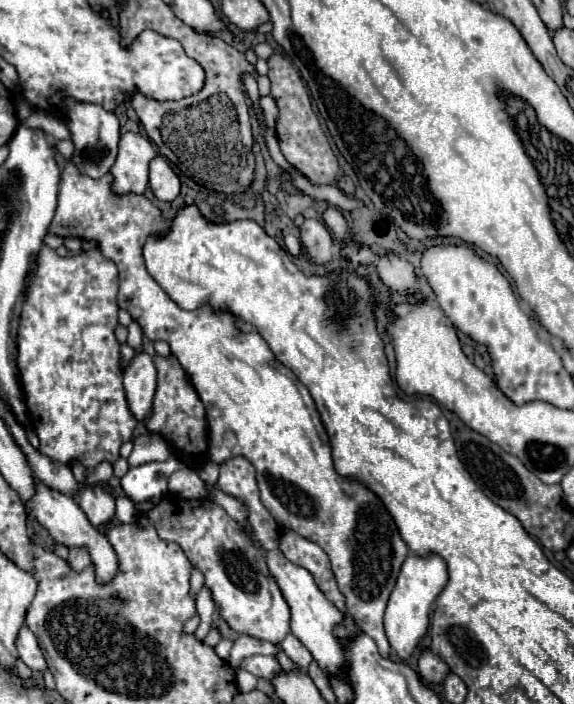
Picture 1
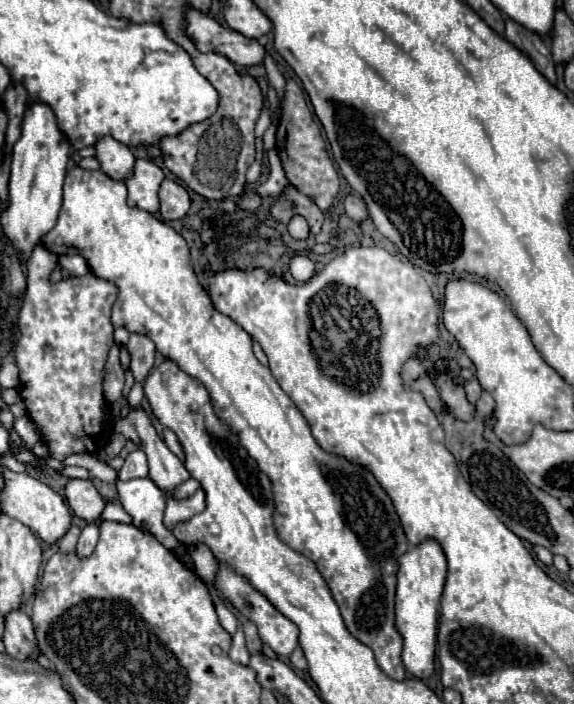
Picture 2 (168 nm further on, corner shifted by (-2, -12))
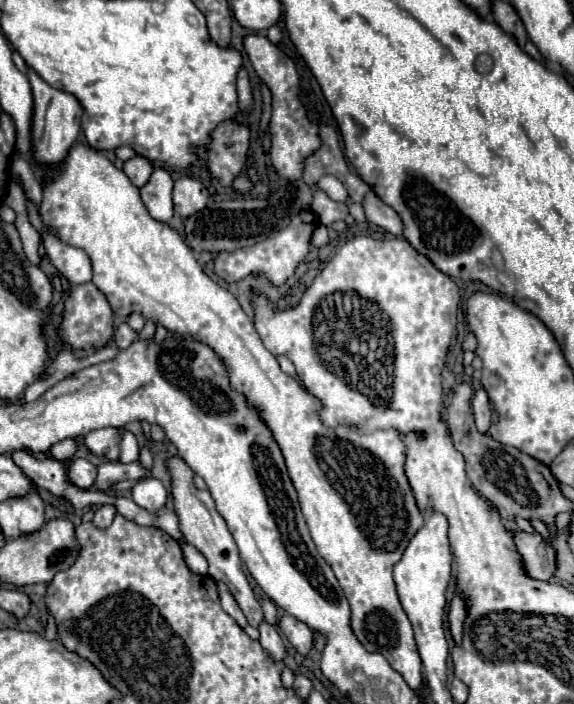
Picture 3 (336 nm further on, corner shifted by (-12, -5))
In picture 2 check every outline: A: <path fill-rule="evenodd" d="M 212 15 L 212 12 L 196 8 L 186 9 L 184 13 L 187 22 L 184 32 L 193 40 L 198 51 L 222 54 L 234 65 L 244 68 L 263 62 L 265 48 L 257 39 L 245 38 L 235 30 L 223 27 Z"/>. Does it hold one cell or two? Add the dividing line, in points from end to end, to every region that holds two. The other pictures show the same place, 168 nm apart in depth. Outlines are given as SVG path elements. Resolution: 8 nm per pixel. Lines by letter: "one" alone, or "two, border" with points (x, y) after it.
A: one

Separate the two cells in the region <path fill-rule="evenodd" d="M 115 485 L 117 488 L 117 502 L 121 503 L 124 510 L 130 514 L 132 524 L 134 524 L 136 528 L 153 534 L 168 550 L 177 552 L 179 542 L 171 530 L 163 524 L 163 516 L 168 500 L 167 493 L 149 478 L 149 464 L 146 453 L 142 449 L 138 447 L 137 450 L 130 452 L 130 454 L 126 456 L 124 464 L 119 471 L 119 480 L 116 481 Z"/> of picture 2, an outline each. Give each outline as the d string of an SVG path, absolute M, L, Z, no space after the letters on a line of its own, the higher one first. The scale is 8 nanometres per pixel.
M138 447L130 452L119 471L119 480L127 481L135 478L149 477L149 464L146 453Z
M149 477L117 480L115 485L117 502L130 514L132 524L153 534L168 550L177 552L179 542L171 530L163 524L168 500L166 491Z

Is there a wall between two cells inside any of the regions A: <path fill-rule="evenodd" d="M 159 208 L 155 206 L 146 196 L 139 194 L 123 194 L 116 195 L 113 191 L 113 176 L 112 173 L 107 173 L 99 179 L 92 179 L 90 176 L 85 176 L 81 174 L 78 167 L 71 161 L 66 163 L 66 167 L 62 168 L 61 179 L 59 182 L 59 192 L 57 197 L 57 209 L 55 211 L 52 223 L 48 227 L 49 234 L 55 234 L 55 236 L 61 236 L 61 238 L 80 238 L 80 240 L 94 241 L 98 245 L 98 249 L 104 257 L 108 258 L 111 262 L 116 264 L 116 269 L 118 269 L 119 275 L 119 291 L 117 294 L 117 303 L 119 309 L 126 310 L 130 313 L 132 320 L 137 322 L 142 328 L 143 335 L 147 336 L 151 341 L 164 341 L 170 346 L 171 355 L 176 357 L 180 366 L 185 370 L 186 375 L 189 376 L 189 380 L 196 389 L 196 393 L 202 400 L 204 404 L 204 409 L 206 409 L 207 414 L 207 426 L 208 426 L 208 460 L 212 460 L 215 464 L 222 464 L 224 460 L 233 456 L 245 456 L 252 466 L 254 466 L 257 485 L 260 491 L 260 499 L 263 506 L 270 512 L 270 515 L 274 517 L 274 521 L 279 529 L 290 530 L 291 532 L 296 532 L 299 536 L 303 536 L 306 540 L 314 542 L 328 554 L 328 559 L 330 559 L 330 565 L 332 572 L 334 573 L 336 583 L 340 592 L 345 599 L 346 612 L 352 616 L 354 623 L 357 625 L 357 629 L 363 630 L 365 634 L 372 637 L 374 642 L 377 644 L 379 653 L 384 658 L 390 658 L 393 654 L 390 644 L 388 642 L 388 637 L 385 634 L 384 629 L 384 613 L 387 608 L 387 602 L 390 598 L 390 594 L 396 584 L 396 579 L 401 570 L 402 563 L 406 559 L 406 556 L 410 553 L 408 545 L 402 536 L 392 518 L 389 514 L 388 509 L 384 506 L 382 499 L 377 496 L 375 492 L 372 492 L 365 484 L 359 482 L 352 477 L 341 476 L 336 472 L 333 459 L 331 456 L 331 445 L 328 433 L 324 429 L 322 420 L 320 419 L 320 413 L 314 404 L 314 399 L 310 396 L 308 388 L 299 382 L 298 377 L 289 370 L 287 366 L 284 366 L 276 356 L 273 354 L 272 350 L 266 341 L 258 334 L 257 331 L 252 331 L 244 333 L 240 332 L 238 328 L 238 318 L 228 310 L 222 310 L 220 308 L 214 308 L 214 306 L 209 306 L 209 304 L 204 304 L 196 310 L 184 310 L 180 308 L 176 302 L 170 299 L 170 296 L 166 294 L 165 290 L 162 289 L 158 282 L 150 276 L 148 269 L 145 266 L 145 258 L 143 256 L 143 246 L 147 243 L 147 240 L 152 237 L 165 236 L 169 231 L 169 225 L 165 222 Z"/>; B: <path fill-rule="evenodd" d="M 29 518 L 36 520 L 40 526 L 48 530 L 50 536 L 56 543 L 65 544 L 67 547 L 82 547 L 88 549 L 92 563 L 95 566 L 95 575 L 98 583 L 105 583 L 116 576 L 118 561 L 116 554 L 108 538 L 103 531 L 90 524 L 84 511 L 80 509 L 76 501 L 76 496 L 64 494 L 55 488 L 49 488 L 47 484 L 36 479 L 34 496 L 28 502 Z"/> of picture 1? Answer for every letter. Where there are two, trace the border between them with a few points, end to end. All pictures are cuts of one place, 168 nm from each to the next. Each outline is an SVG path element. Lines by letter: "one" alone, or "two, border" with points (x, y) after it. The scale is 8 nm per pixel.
A: one
B: one

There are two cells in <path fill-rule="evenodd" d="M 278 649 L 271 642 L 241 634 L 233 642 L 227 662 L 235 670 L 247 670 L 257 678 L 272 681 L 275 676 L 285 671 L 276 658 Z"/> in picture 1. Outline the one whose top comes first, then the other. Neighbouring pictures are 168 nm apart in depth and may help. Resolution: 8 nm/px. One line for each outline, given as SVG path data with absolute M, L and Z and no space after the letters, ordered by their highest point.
M241 634L237 640L233 642L227 662L237 670L239 669L239 664L242 662L243 658L256 654L266 656L277 655L278 649L278 646L271 642Z
M260 654L243 658L239 664L239 669L247 670L257 678L265 678L268 681L272 681L275 676L285 671L278 662L276 655L266 656Z

